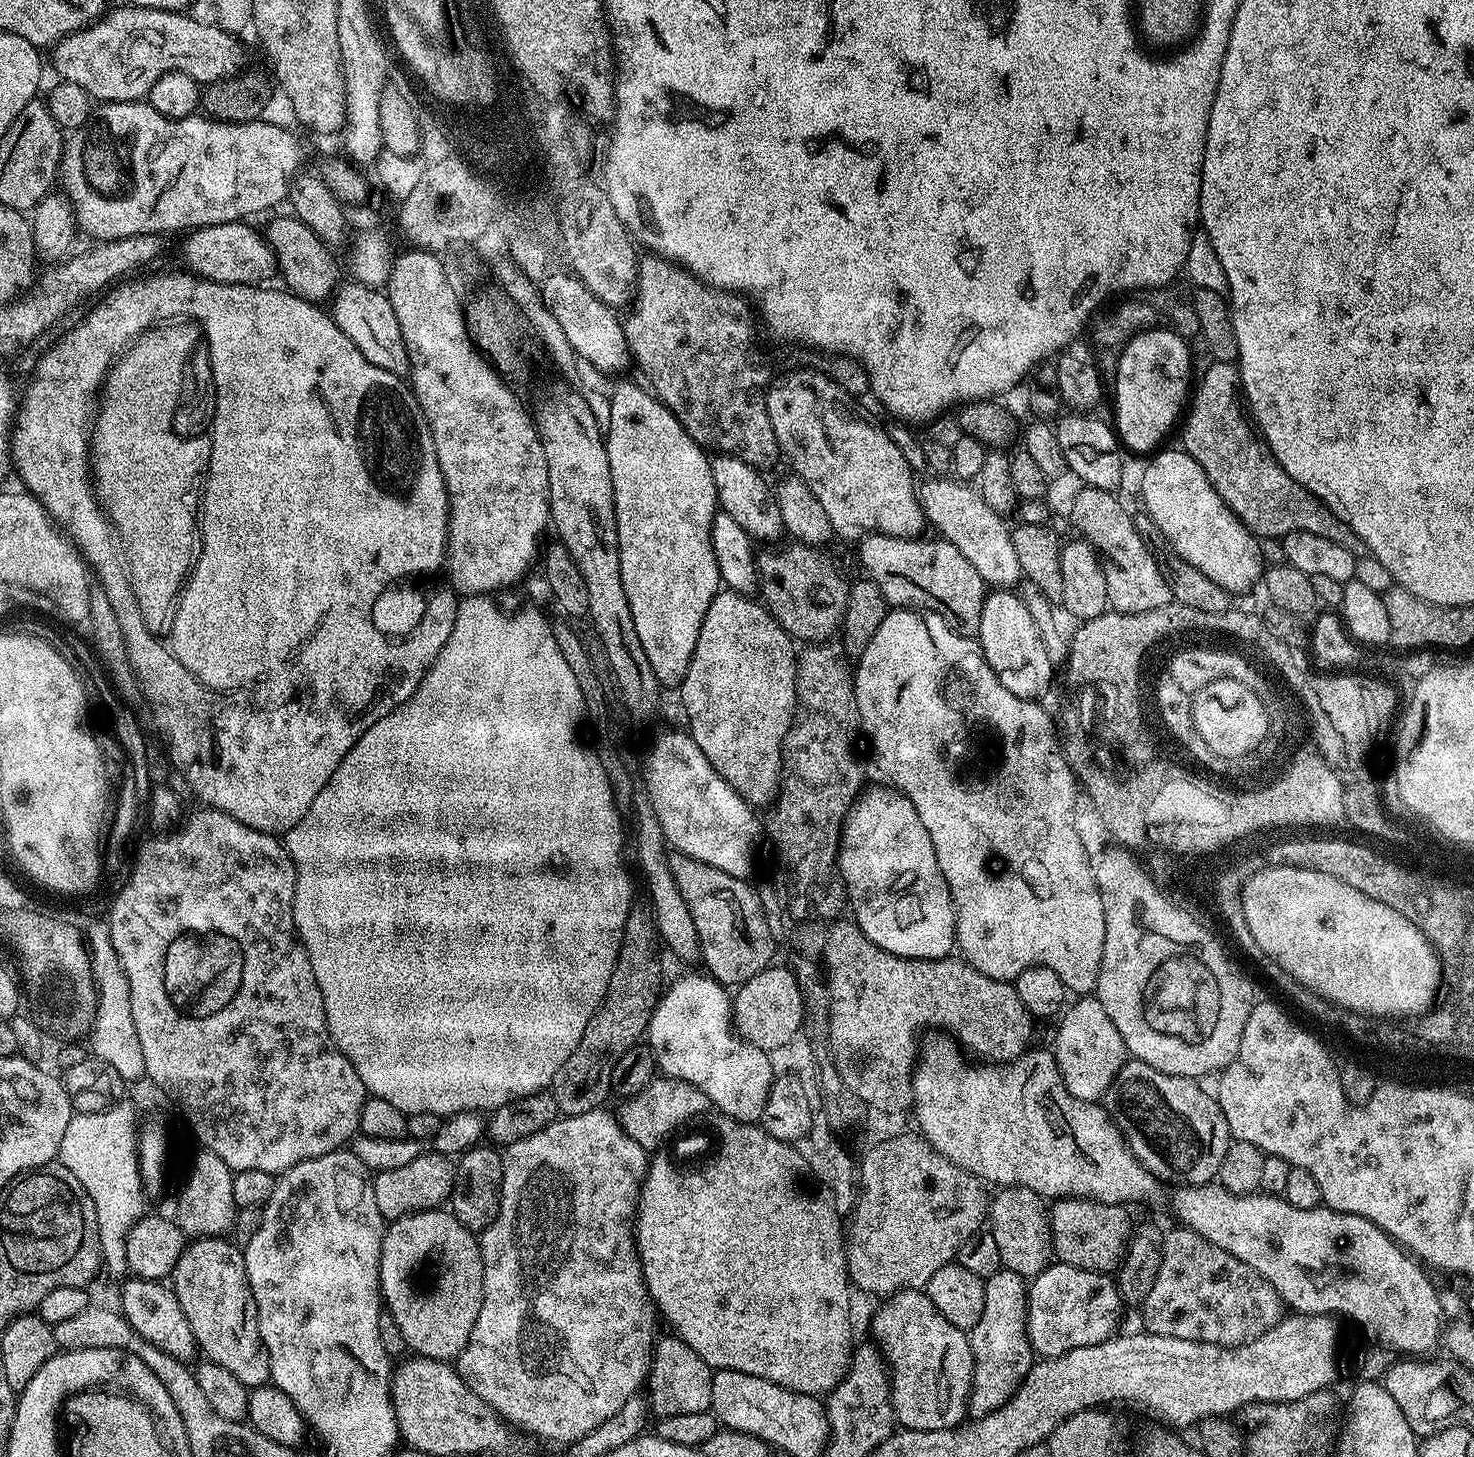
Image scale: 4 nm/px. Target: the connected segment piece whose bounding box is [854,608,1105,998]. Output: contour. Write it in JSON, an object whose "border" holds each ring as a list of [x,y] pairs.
{"border":[[[896,608],[882,618],[881,625],[874,630],[865,652],[855,661],[854,689],[859,727],[872,743],[871,759],[874,764],[876,759],[881,774],[885,776],[881,777],[910,798],[914,810],[918,810],[918,818],[922,818],[922,825],[926,826],[926,834],[930,834],[930,842],[934,842],[934,854],[938,858],[942,878],[946,878],[946,886],[950,886],[956,907],[956,948],[959,955],[974,970],[988,978],[1012,982],[1018,974],[1022,974],[1022,970],[1041,964],[1054,970],[1054,974],[1062,978],[1065,988],[1077,997],[1084,998],[1095,993],[1102,964],[1105,925],[1101,919],[1100,902],[1097,900],[1096,889],[1093,888],[1092,877],[1088,874],[1084,854],[1080,844],[1076,843],[1076,832],[1072,828],[1072,789],[1078,779],[1072,772],[1067,755],[1062,751],[1058,736],[1056,740],[1056,728],[1052,725],[1051,718],[1039,708],[1036,700],[1018,698],[1010,694],[1006,686],[1002,686],[994,670],[984,660],[979,639],[963,636],[951,628],[937,612],[911,608]]]}

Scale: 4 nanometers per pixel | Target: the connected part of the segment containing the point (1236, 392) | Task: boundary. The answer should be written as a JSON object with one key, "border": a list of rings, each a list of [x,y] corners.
{"border":[[[1212,362],[1209,365],[1200,385],[1199,380],[1195,385],[1190,407],[1182,420],[1182,448],[1202,466],[1206,478],[1210,478],[1214,490],[1218,490],[1233,514],[1257,538],[1283,538],[1292,532],[1309,532],[1318,534],[1318,538],[1330,538],[1330,542],[1338,542],[1338,546],[1346,546],[1357,558],[1369,555],[1366,542],[1354,534],[1345,520],[1335,511],[1332,513],[1321,497],[1294,482],[1294,478],[1282,470],[1242,407],[1239,367],[1235,363]]]}

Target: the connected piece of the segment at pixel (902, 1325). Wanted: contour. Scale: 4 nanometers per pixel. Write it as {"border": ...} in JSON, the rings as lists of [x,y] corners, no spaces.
{"border":[[[901,1290],[892,1293],[872,1316],[872,1336],[884,1357],[892,1385],[892,1411],[901,1429],[910,1432],[933,1432],[954,1428],[966,1420],[968,1397],[972,1394],[972,1341],[965,1329],[946,1322],[924,1290]]]}

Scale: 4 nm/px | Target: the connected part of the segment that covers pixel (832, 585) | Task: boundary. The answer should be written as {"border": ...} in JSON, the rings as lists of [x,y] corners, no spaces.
{"border":[[[799,542],[784,548],[781,552],[768,552],[758,560],[760,583],[759,595],[772,617],[783,626],[784,631],[797,641],[806,640],[810,635],[841,631],[844,611],[847,608],[849,581],[840,577],[838,569],[832,565],[827,551],[816,546]]]}

